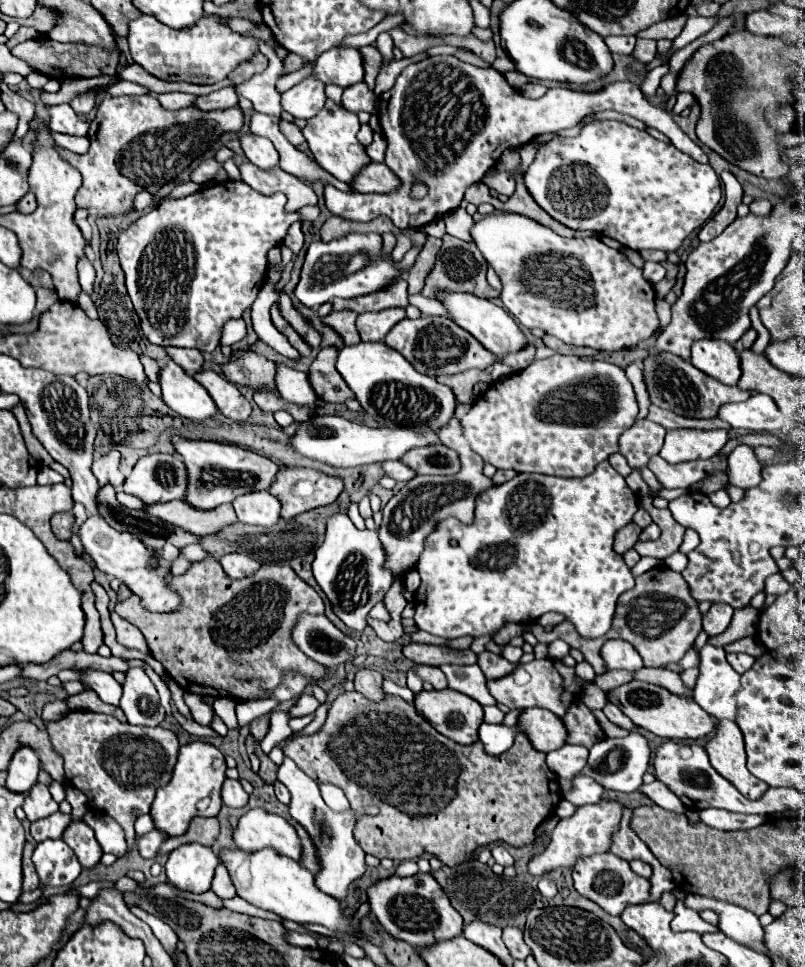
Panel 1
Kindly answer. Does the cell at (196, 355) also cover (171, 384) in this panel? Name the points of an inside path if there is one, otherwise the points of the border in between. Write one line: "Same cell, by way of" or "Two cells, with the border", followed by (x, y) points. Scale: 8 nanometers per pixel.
Two cells, with the border (169, 359), (172, 359), (174, 362), (176, 362), (176, 364), (178, 364), (178, 366), (181, 366), (190, 376), (193, 376)

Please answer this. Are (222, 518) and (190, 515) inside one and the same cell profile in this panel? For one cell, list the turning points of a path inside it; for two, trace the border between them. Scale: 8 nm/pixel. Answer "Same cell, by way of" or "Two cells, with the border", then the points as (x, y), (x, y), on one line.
Same cell, by way of (206, 520)

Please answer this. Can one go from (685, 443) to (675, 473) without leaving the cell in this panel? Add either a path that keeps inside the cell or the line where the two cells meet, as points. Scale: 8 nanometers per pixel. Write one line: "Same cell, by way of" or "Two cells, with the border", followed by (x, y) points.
Two cells, with the border (659, 455), (670, 464), (679, 464), (682, 462), (689, 462), (692, 460), (705, 460), (708, 458), (712, 458), (713, 455), (720, 453)

